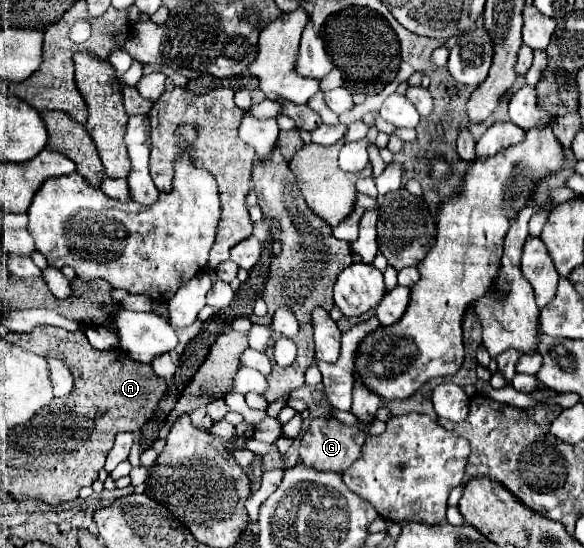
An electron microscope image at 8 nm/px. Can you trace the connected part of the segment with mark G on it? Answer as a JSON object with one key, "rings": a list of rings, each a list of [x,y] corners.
{"rings":[[[314,418],[310,428],[302,436],[300,460],[308,468],[332,470],[344,474],[362,456],[362,444],[364,444],[364,432],[360,432],[358,428],[352,428],[336,418]]]}

